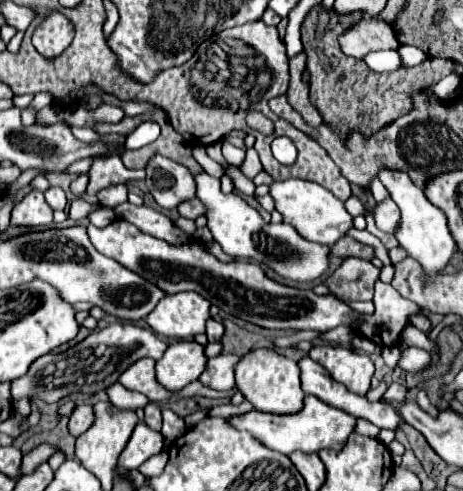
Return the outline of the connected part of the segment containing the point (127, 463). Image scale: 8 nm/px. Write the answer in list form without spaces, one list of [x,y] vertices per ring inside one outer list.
[[[138,423],[134,433],[118,457],[118,467],[122,469],[138,469],[148,457],[160,453],[164,449],[164,435],[150,429],[146,423]]]

